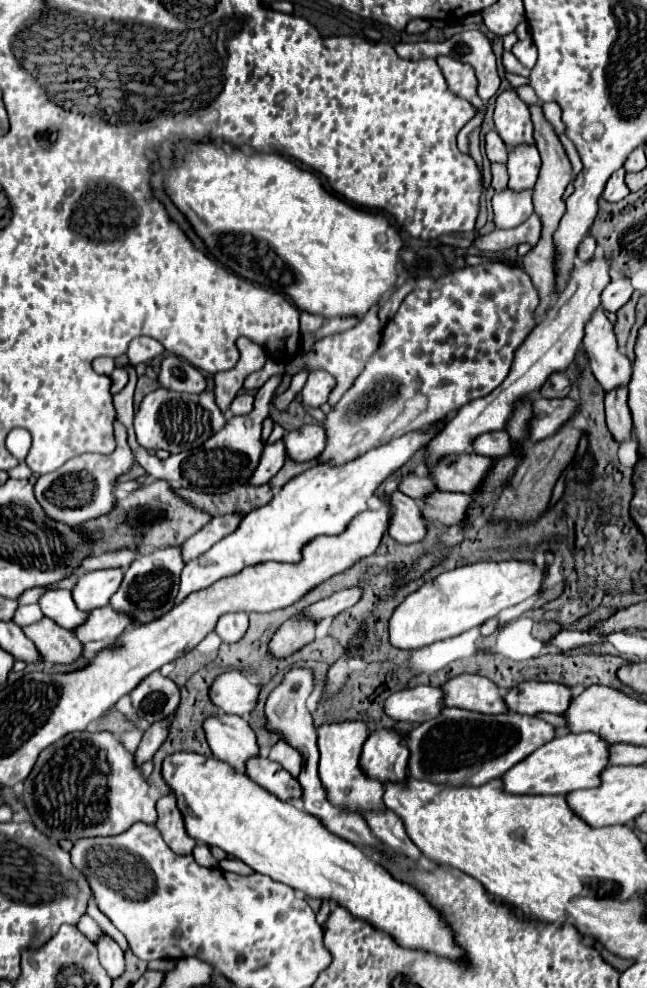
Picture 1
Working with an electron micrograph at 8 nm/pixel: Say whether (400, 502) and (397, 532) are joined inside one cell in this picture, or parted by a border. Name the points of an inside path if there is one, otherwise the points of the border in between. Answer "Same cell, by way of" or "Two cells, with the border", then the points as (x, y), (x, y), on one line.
Same cell, by way of (399, 517)

